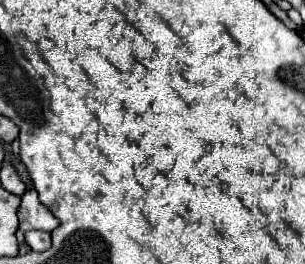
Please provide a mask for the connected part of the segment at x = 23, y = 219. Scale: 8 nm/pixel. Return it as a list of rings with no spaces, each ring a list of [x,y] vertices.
[[[28,190],[22,196],[22,204],[20,204],[20,210],[18,210],[18,220],[20,220],[20,230],[22,232],[28,232],[28,230],[52,232],[60,224],[56,220],[56,216],[38,200],[36,190]]]

